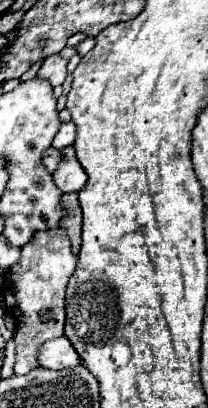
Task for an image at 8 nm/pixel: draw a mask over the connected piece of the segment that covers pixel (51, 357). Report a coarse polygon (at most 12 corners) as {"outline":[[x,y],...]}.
{"outline":[[65,335],[43,343],[39,365],[75,367],[81,357]]}

